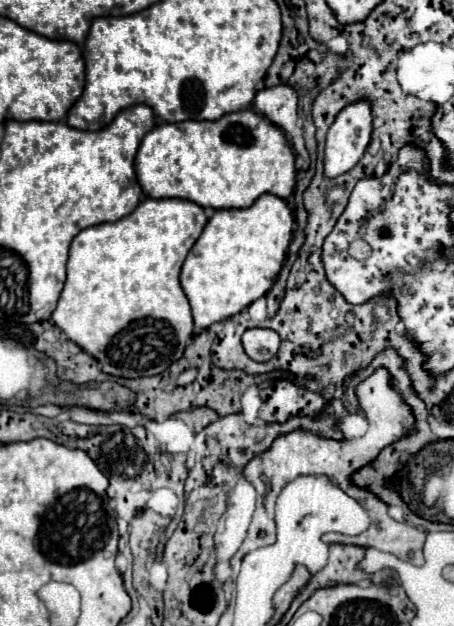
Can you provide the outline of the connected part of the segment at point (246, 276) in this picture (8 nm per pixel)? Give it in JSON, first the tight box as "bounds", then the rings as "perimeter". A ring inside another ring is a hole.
{"bounds":[180,194,292,328],"perimeter":[[[272,194],[260,196],[244,210],[216,210],[202,236],[192,246],[180,274],[180,284],[192,308],[194,326],[208,328],[222,322],[264,296],[284,264],[292,228],[292,210],[284,200]]]}

